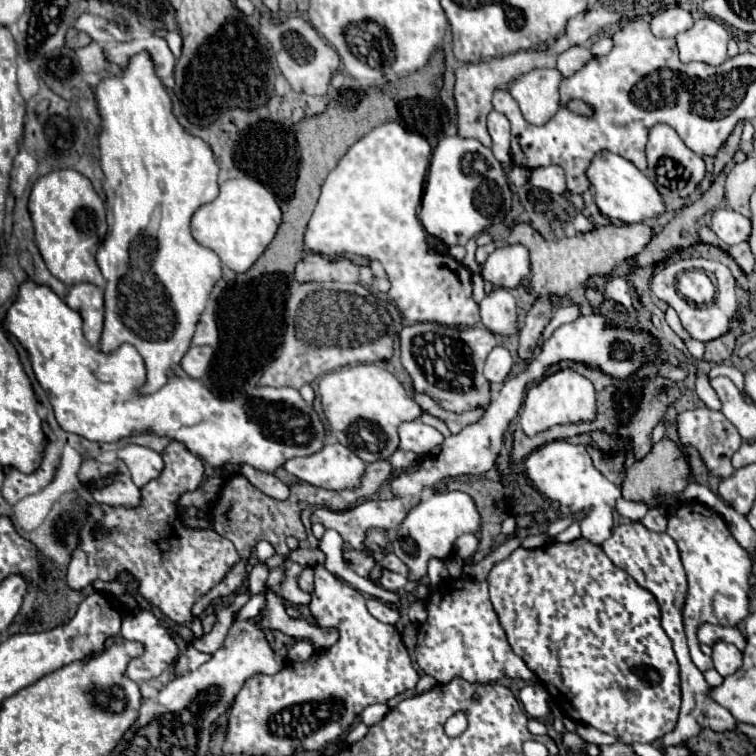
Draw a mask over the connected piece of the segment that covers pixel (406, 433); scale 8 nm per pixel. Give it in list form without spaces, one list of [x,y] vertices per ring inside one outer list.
[[[423,421],[403,423],[399,427],[399,437],[401,437],[399,449],[413,451],[417,455],[427,455],[441,443],[441,433],[435,431],[433,427],[425,425]]]

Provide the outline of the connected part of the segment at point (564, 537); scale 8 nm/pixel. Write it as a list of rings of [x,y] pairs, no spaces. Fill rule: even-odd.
[[[575,521],[571,527],[567,527],[563,533],[557,535],[557,542],[569,543],[575,541],[575,539],[579,539],[579,537],[581,537],[581,533],[579,533],[579,523]]]

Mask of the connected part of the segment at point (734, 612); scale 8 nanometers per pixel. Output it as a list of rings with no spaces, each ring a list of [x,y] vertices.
[[[683,503],[681,507],[673,509],[667,515],[667,529],[665,533],[677,543],[681,563],[687,575],[687,595],[683,605],[683,627],[687,645],[691,651],[691,659],[695,667],[705,673],[707,669],[713,669],[713,661],[707,659],[705,653],[699,649],[697,641],[697,627],[703,623],[713,625],[725,625],[735,627],[739,621],[743,621],[749,615],[749,603],[739,603],[741,599],[735,599],[731,595],[731,585],[735,583],[737,575],[737,559],[751,559],[749,553],[737,543],[733,533],[729,531],[727,523],[711,509],[699,505],[699,503]]]

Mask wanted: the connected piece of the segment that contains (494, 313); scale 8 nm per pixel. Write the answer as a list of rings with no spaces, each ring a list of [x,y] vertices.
[[[493,289],[479,305],[481,323],[495,335],[517,335],[515,299],[507,289]]]

